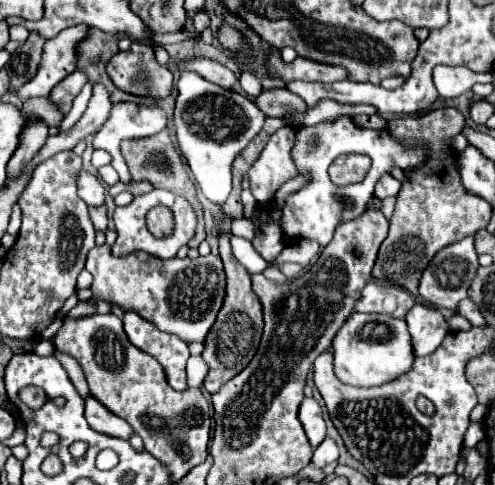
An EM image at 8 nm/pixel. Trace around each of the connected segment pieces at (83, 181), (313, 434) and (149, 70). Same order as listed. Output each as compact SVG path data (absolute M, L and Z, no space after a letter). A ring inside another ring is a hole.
M80 171L78 175L78 197L88 205L102 205L104 203L104 187L98 177L88 171Z
M304 397L300 411L298 411L298 419L304 427L304 433L312 449L316 449L326 439L326 423L322 417L322 409L314 397Z
M132 43L128 51L120 51L108 61L106 71L112 83L124 93L152 99L166 99L172 95L174 75L156 61L150 45Z

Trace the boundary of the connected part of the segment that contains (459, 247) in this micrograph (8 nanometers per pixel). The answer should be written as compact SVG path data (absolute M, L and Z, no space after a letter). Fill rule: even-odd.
M466 237L454 245L448 245L446 249L438 251L434 261L426 267L426 273L422 273L422 281L420 281L420 297L422 301L426 301L432 307L438 309L456 309L456 305L466 299L466 291L470 287L470 281L474 279L474 273L478 269L478 255L474 253L474 239Z

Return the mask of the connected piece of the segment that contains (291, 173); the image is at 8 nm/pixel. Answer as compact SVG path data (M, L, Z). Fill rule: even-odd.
M286 125L278 129L274 135L270 135L260 157L252 163L248 171L250 189L256 201L260 201L260 205L270 203L276 189L284 181L296 177L296 169L290 157L290 149L294 145L294 133L296 129Z

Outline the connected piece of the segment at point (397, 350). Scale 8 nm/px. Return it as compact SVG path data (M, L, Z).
M352 313L342 329L338 329L332 341L334 355L334 375L354 387L374 387L382 385L410 369L414 363L410 333L406 329L404 319L394 319L390 315L376 313Z

